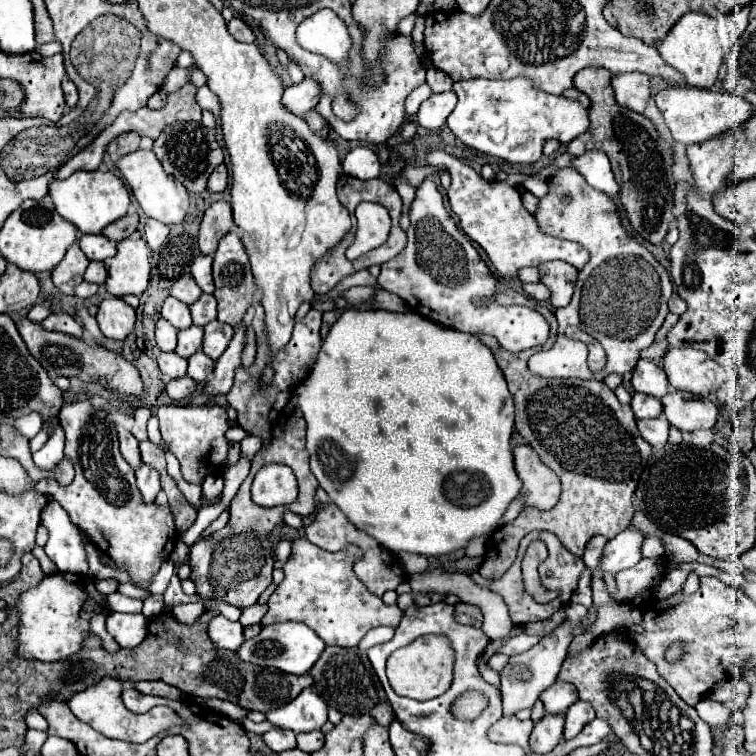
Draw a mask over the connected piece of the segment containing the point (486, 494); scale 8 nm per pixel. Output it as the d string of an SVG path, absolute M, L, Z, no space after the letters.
M345 310L329 330L327 338L323 340L317 364L313 366L311 374L297 386L291 402L303 412L307 422L307 452L311 456L311 472L319 480L319 486L329 494L331 502L335 502L341 512L347 512L347 518L355 524L355 527L365 531L381 546L393 552L405 550L423 556L443 556L461 550L469 544L469 540L479 536L489 536L501 524L507 506L521 492L523 484L515 472L513 452L509 446L511 432L513 432L513 414L515 414L513 398L511 392L507 390L507 382L491 350L483 342L479 342L473 334L445 328L413 312L397 314L387 310Z

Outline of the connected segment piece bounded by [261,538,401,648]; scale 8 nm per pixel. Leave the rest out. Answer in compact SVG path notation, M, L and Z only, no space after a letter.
M305 538L291 540L291 544L291 558L283 564L285 580L267 602L269 610L261 620L263 626L297 620L315 630L329 646L355 648L373 626L395 628L401 622L401 610L397 606L385 606L383 600L369 594L363 582L353 574L353 562L361 558L361 550L357 546L347 546L341 552L325 552Z

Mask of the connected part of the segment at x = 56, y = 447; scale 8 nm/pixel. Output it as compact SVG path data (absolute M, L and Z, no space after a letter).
M59 426L59 428L51 434L51 438L47 440L47 444L33 454L33 462L35 462L39 468L55 470L57 464L63 460L63 442L65 442L65 434L63 434L63 428Z

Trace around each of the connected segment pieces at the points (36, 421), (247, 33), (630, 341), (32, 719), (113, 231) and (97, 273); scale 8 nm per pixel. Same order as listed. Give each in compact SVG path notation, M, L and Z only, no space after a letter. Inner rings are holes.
M29 414L29 416L23 416L23 418L17 418L15 422L13 422L13 426L15 426L15 430L21 434L21 436L25 436L25 438L33 438L39 430L41 430L41 418L39 418L39 414Z
M234 17L233 20L227 22L227 28L235 40L241 40L245 43L255 42L255 34L251 32L251 28L241 18Z
M561 168L547 182L549 192L539 202L535 214L539 228L545 234L575 240L589 250L591 260L579 272L575 294L565 308L557 308L557 342L551 350L541 350L529 358L529 370L545 378L581 378L603 380L607 374L631 372L639 360L639 352L649 348L655 332L669 314L667 302L673 294L673 282L667 270L653 258L653 254L621 224L617 204L603 192L595 190L573 168ZM577 324L595 336L607 354L607 364L599 372L591 372L587 364L588 348L581 341L569 339L565 328Z
M31 710L31 712L27 714L27 726L33 728L33 730L43 730L43 732L47 732L47 720L45 720L39 712L35 712L35 710Z
M125 214L123 218L119 218L117 222L111 222L105 230L103 236L107 236L113 242L121 242L125 238L129 238L133 232L137 230L137 214Z
M89 262L87 270L85 270L85 282L93 282L93 284L103 284L107 278L107 270L103 262Z

